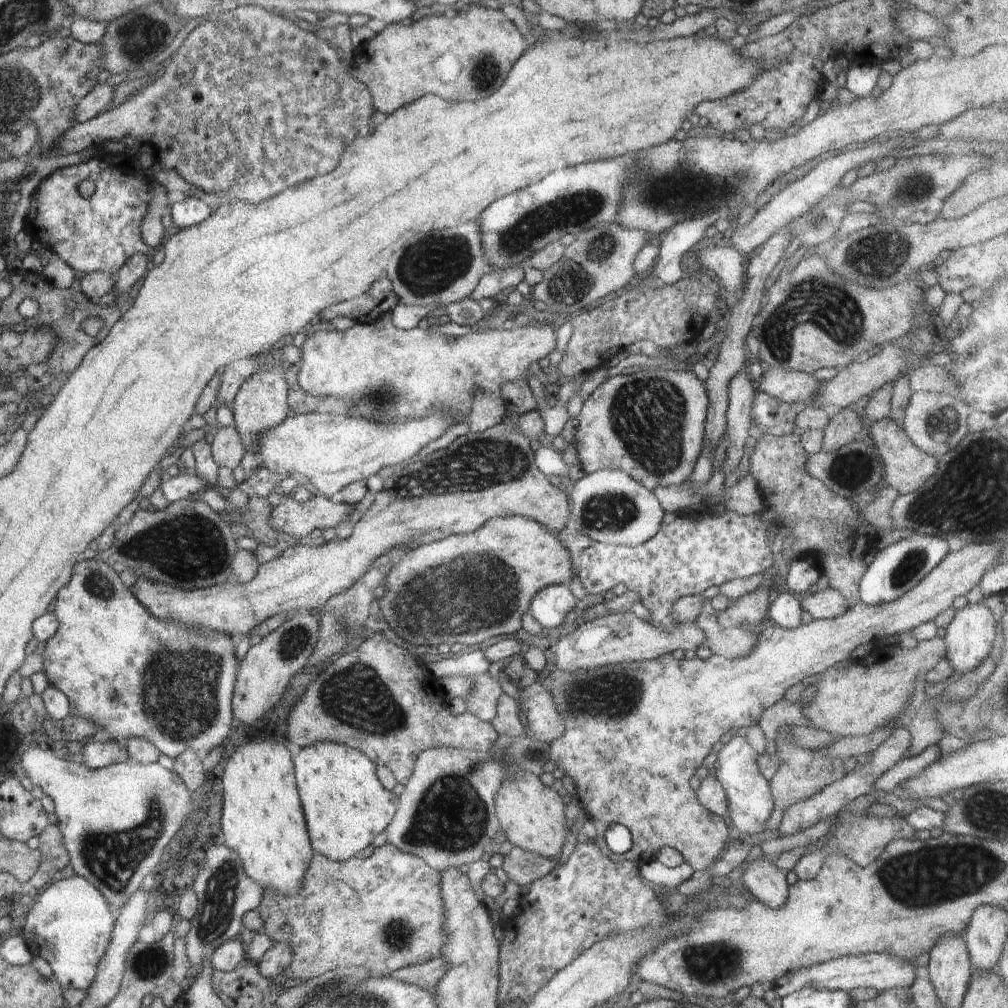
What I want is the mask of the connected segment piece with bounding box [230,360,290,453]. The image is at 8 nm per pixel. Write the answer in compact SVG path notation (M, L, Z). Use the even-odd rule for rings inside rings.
M271 360L268 362L268 366L264 366L262 370L256 370L244 384L241 384L234 402L230 405L236 424L235 428L238 430L243 444L255 453L257 452L255 448L257 434L274 430L276 426L283 424L284 419L290 414L288 382L286 382L284 372L284 365Z

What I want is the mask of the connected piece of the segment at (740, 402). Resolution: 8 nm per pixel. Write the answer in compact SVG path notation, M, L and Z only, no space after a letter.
M747 364L730 382L729 403L726 412L726 436L728 448L724 468L728 472L744 462L744 444L748 438L752 404L757 393L757 387L751 379Z

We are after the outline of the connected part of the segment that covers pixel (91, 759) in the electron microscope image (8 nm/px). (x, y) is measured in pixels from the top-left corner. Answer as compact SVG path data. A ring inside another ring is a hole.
M91 740L82 745L82 763L92 769L99 769L118 763L125 763L129 760L128 750L125 743L121 744L116 740L107 742L92 742Z

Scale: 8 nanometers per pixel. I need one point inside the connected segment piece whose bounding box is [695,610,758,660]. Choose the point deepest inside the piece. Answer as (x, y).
(729, 643)

